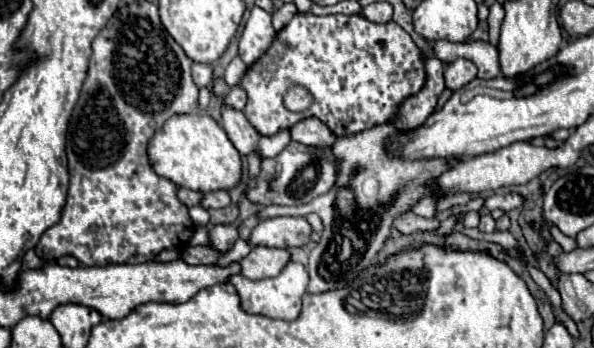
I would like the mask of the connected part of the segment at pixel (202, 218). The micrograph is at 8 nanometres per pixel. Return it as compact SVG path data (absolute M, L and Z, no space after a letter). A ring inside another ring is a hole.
M192 206L192 208L190 208L190 218L192 218L194 226L206 226L210 216L208 216L206 208L202 208L202 206Z

